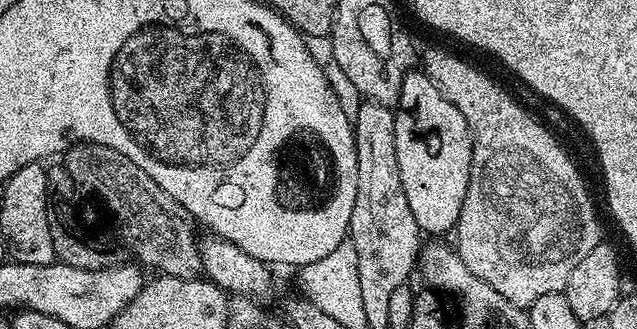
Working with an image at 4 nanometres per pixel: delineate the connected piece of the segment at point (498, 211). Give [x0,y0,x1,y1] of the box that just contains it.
[422,49,602,310]

